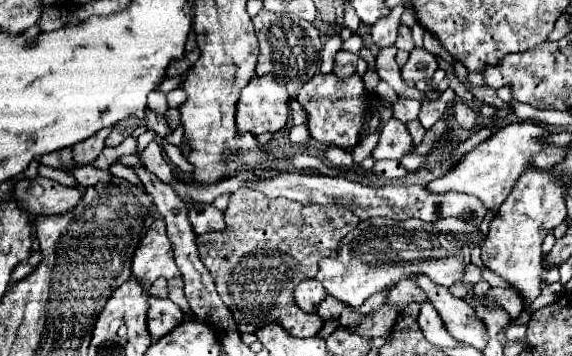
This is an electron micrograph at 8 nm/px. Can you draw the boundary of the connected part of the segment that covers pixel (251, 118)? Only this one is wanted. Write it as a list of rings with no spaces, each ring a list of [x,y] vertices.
[[[270,75],[254,77],[236,103],[236,125],[240,131],[276,133],[288,121],[288,91]]]

